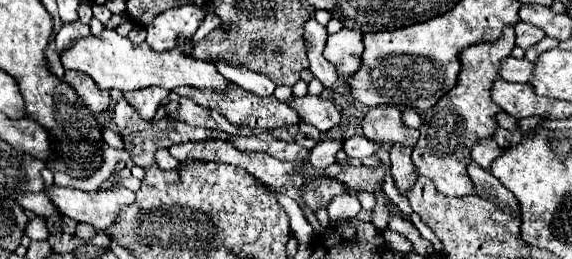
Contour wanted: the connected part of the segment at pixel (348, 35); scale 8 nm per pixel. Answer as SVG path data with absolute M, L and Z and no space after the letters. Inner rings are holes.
M343 27L339 33L329 35L323 55L327 61L331 61L331 65L343 79L349 79L361 67L363 33L357 29Z

